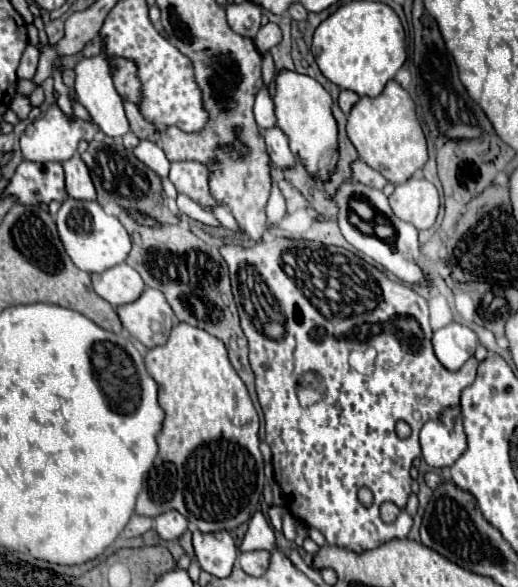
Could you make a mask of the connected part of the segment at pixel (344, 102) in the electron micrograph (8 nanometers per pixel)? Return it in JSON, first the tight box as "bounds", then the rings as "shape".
{"bounds":[339,89,359,115],"shape":[[[343,89],[343,91],[339,93],[339,107],[341,107],[341,111],[343,111],[345,115],[351,111],[351,107],[353,107],[357,101],[359,101],[359,95],[353,93],[353,91]]]}

